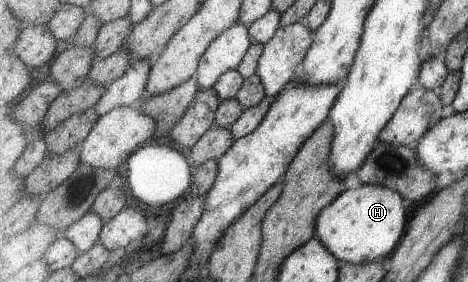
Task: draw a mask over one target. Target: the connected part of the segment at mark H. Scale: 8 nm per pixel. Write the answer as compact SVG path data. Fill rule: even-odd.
M384 185L346 189L317 218L317 235L340 262L363 265L393 254L405 235L408 210L401 193Z

